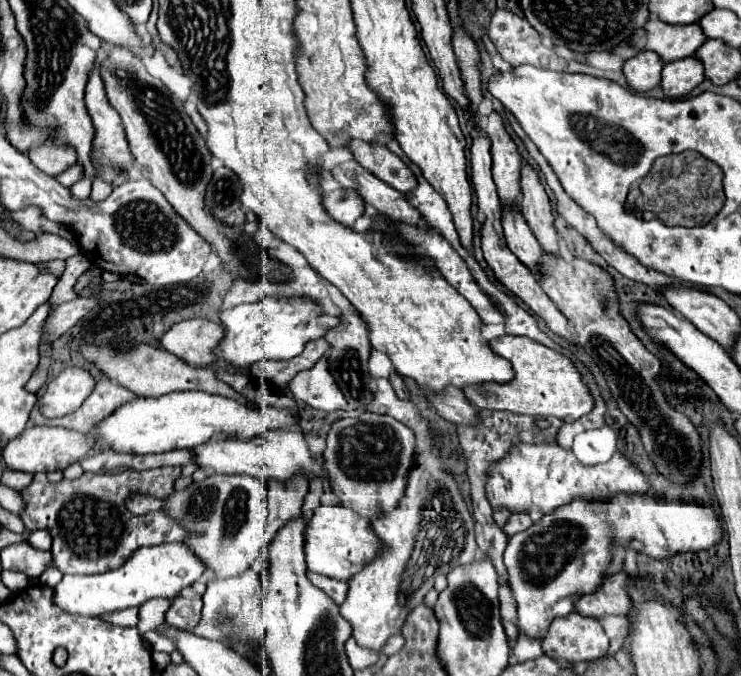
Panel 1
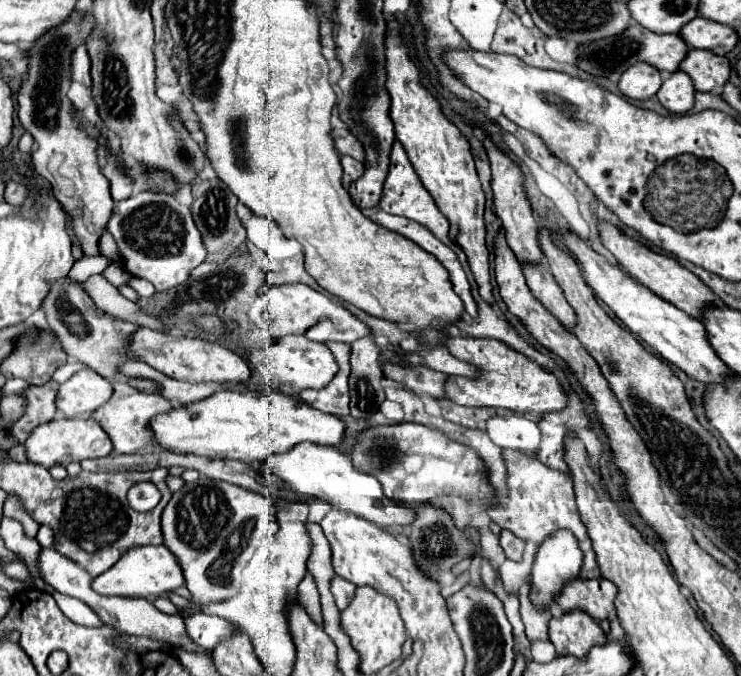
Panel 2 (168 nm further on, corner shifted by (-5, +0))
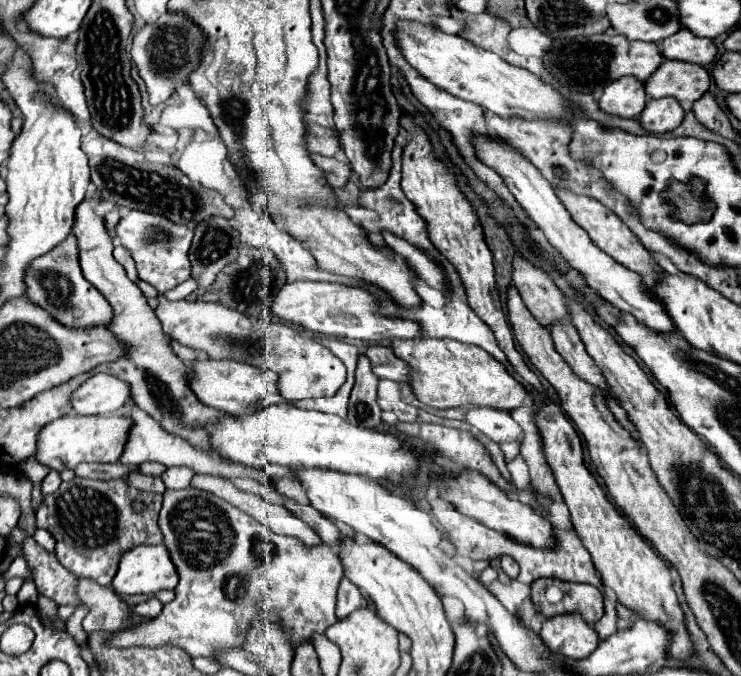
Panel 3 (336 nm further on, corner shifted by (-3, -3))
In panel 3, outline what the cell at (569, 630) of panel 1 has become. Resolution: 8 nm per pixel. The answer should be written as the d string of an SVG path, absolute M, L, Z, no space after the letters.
M579 614L547 618L539 636L549 650L571 660L583 660L599 646L597 632Z

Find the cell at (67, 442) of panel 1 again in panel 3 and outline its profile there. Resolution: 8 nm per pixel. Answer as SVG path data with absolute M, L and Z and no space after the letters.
M129 398L117 412L109 416L81 416L75 414L72 408L71 414L49 422L37 434L35 460L57 472L65 468L73 470L81 462L117 462L121 456L121 448L125 446L125 432L133 426L131 418L127 416L131 412L131 404L135 402Z

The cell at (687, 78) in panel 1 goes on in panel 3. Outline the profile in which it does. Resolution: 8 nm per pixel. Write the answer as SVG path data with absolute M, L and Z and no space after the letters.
M665 96L665 98L649 100L645 110L641 112L639 120L645 130L663 134L663 132L677 128L683 122L683 116L685 116L683 106L677 100L673 100L671 96Z

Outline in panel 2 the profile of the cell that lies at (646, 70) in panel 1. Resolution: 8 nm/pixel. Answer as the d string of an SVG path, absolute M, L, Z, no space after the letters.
M635 63L631 65L619 79L619 91L627 99L645 101L653 97L661 87L661 75L657 69L653 69L647 63Z

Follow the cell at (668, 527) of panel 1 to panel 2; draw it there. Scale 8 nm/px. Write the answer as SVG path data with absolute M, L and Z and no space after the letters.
M565 529L555 531L537 551L535 561L533 561L533 569L531 569L531 599L539 605L539 607L549 607L553 603L555 593L561 591L561 587L571 581L577 579L579 571L581 571L581 563L583 563L583 553L577 545L577 539L573 537L573 533L567 533Z

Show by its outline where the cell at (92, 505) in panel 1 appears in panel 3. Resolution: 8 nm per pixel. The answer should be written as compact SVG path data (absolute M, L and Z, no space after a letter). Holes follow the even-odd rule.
M75 476L71 482L61 482L55 494L43 496L37 508L37 524L55 536L55 554L71 574L89 576L97 584L109 586L117 572L119 558L127 550L139 544L163 542L163 534L157 528L161 500L161 494L137 490L125 478L103 482ZM133 498L145 500L147 510L143 514L131 508Z

